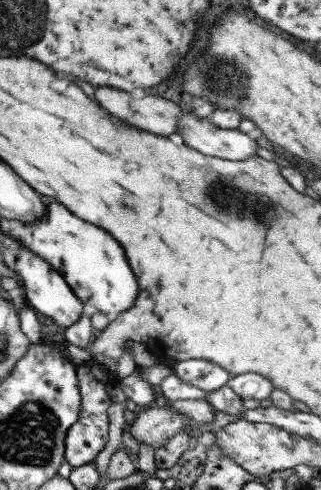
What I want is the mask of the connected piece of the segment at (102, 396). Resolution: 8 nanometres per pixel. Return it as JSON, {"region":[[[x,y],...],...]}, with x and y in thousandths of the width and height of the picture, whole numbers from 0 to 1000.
{"region":[[[280,733],[237,747],[237,771],[249,802],[246,855],[209,876],[199,900],[199,939],[221,955],[283,945],[327,910],[336,894],[340,865],[333,831],[349,822],[336,808],[340,802],[333,802],[333,790],[346,790],[361,778],[371,780],[349,755],[312,751],[308,741],[296,733]]]}

